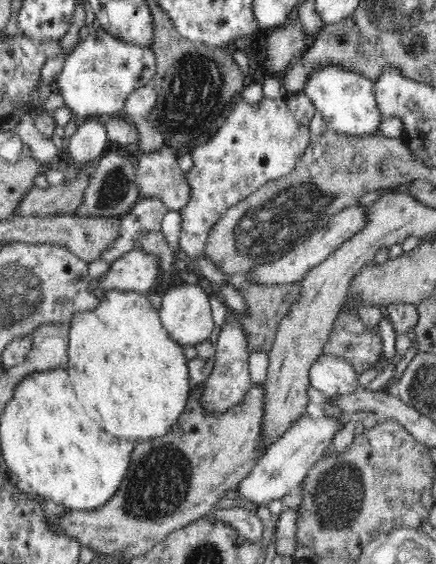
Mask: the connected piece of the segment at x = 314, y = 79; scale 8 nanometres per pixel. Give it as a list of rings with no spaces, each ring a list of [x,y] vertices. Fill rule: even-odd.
[[[327,62],[307,75],[303,87],[306,91],[304,94],[312,100],[316,111],[322,114],[330,129],[342,134],[353,134],[354,137],[381,133],[378,125],[382,121],[382,114],[375,103],[374,82],[358,70],[347,69],[344,65],[337,65],[337,62]]]

